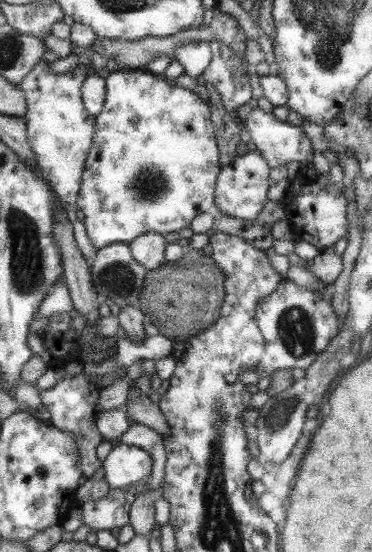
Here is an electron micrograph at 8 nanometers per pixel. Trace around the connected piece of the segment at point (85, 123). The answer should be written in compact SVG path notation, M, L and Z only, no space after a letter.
M46 60L37 61L35 68L17 85L25 97L26 111L23 117L26 119L26 141L30 145L30 151L34 153L40 178L49 184L52 193L58 197L57 201L73 227L78 251L84 259L90 261L98 250L91 244L87 233L84 233L83 221L78 221L78 217L74 215L78 187L83 181L82 169L95 135L95 116L88 113L82 100L82 85L88 73L80 67L67 73L54 73L47 64Z

